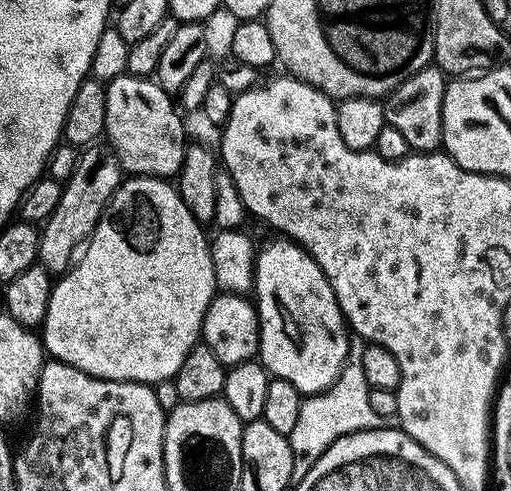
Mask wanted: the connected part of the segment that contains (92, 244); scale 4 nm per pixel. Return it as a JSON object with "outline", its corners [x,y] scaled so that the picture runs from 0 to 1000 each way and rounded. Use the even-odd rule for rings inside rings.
{"outline":[[[249,363],[157,525],[108,574],[86,668],[96,729],[221,780],[311,784],[346,774],[368,719],[389,705],[399,646],[407,646],[407,629],[429,599],[413,489],[395,470],[397,456],[360,418],[354,387],[339,371]]]}

